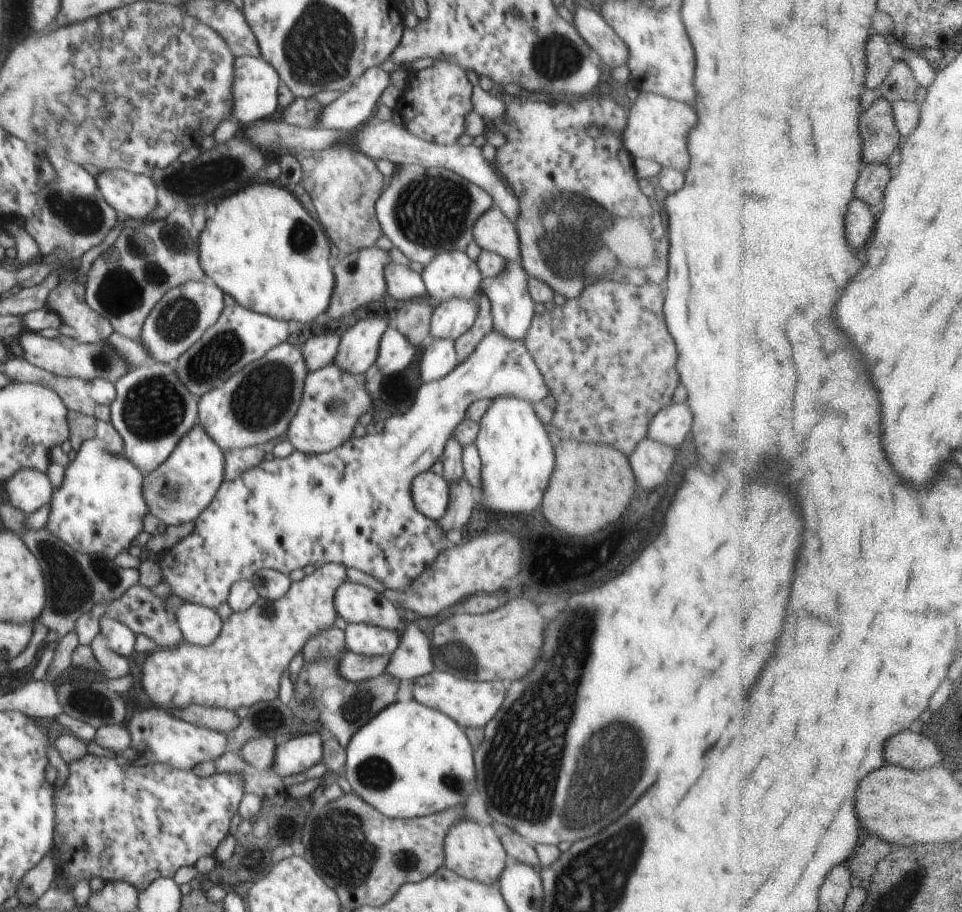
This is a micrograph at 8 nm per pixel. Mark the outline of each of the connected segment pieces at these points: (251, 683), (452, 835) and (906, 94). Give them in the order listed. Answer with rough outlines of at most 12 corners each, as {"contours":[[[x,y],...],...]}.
{"contours":[[[344,565],[232,611],[212,644],[145,656],[153,709],[237,711],[331,628]],[[455,824],[443,846],[458,876],[496,885],[509,858],[499,832]],[[898,62],[880,94],[891,103],[916,102],[919,82],[913,68]]]}

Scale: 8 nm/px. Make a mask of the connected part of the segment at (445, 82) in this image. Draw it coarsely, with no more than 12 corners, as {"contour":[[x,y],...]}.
{"contour":[[465,70],[410,76],[397,109],[410,134],[454,145],[473,110]]}

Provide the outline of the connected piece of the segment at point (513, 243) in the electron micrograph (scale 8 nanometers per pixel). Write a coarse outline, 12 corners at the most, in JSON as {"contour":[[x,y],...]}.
{"contour":[[494,204],[473,240],[506,261],[520,259],[516,225]]}

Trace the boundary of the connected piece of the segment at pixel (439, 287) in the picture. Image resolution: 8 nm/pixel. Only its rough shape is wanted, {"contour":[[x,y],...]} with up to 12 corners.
{"contour":[[440,251],[421,273],[436,300],[471,299],[481,272],[466,251]]}

